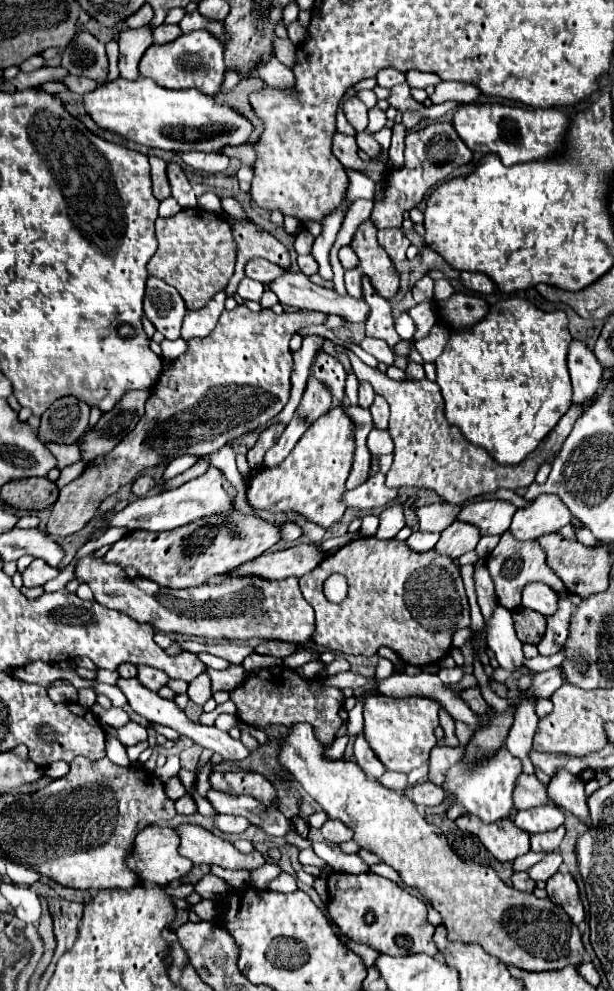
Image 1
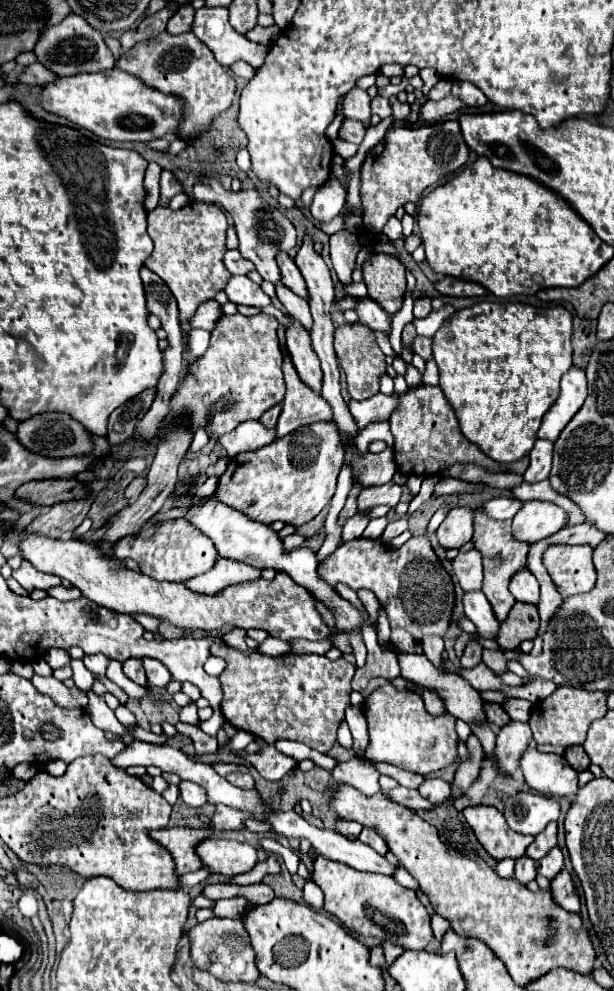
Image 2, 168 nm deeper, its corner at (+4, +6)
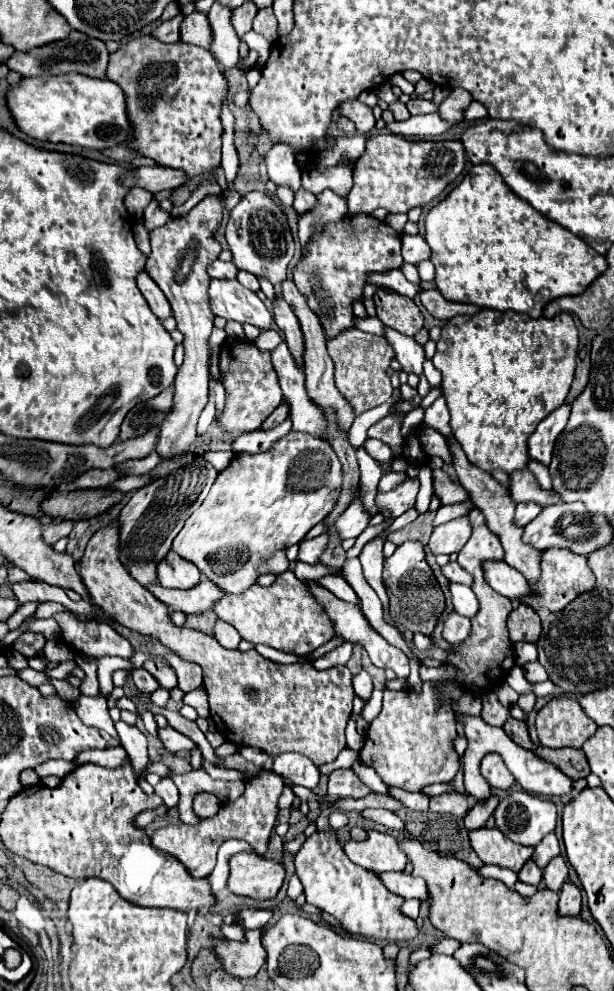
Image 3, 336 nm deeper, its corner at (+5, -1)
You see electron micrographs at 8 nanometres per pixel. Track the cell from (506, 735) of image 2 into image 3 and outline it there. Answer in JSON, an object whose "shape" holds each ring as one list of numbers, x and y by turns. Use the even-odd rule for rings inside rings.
{"shape":[[489,753,482,758,482,764,480,764,480,772,482,776,488,780,488,784,492,788,510,788,514,784,514,776,508,772,502,756,496,753]]}

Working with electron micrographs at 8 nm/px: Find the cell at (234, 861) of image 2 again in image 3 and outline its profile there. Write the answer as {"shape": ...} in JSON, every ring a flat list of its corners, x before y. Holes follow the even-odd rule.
{"shape":[[234,854,228,860,228,866,228,888,230,892,240,896,270,900,276,896,284,882,284,866,274,860,266,860,258,854]]}

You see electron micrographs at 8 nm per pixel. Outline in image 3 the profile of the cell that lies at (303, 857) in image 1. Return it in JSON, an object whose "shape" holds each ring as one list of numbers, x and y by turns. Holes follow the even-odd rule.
{"shape":[[260,770,252,780,246,782,246,792,236,802,222,804,216,816,202,820,198,826,180,824,156,830,156,834,152,836,152,846,178,858,186,866,192,878,206,878,214,870,216,852,220,844,228,838,246,840,248,844,254,846,256,854,262,856,268,850,270,832,278,818,278,798,282,794,282,788,284,788,284,778,280,774,276,774,274,770]]}

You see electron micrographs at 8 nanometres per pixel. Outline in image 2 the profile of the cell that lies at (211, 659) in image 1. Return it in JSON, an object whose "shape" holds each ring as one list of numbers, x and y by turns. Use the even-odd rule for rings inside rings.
{"shape":[[209,657,207,663,205,663,205,673,213,675,213,677,217,677,223,669,225,669,225,661,219,659,219,657,217,657,217,659,215,659,215,657]]}

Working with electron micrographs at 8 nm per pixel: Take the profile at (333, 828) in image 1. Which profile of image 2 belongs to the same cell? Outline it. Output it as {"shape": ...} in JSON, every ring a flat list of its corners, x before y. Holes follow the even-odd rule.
{"shape":[[345,819,337,821,337,831,343,833,345,837,347,837,347,835,359,835,361,829,363,829,363,827,361,827,359,823,355,823,355,821,345,821]]}

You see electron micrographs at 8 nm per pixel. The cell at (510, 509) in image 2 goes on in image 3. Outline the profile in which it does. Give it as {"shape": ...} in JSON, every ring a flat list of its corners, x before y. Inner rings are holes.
{"shape":[[528,502,528,504,516,504,516,514,514,514,514,524,516,526,526,526,530,520,534,520,540,514,542,506]]}

